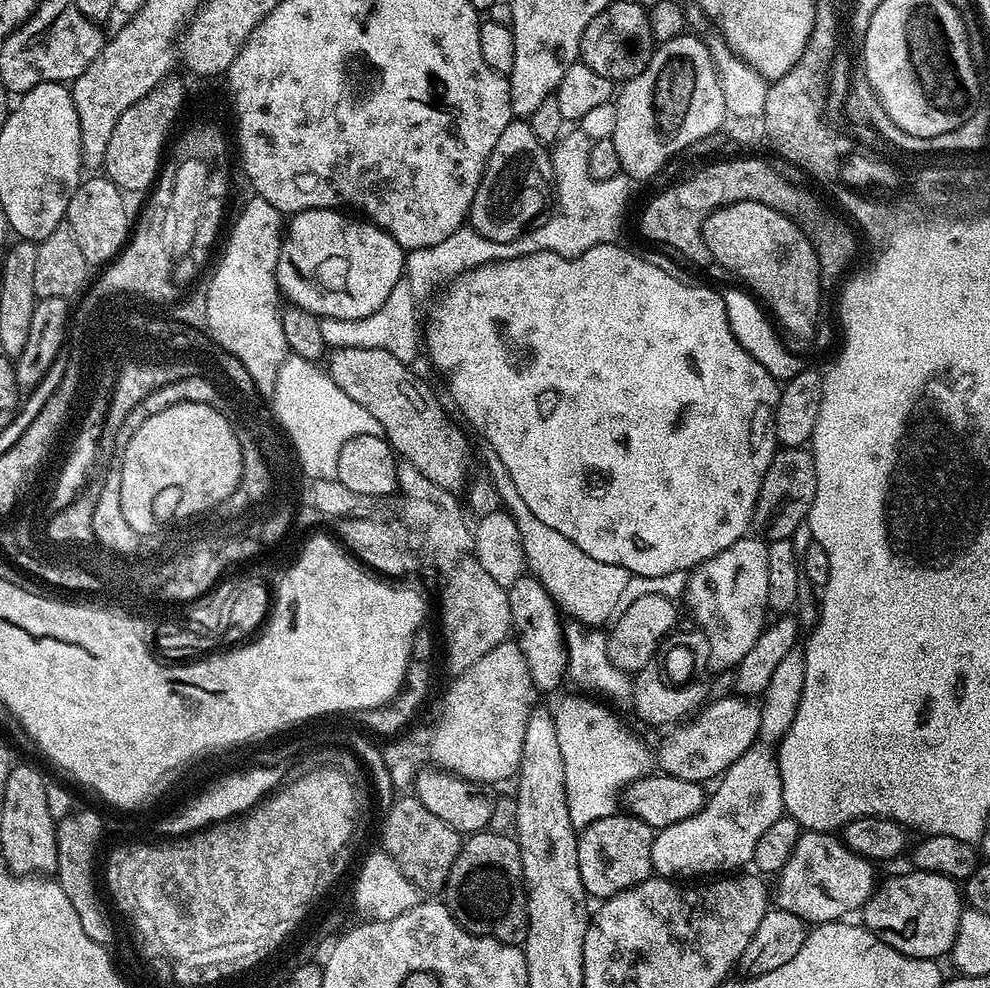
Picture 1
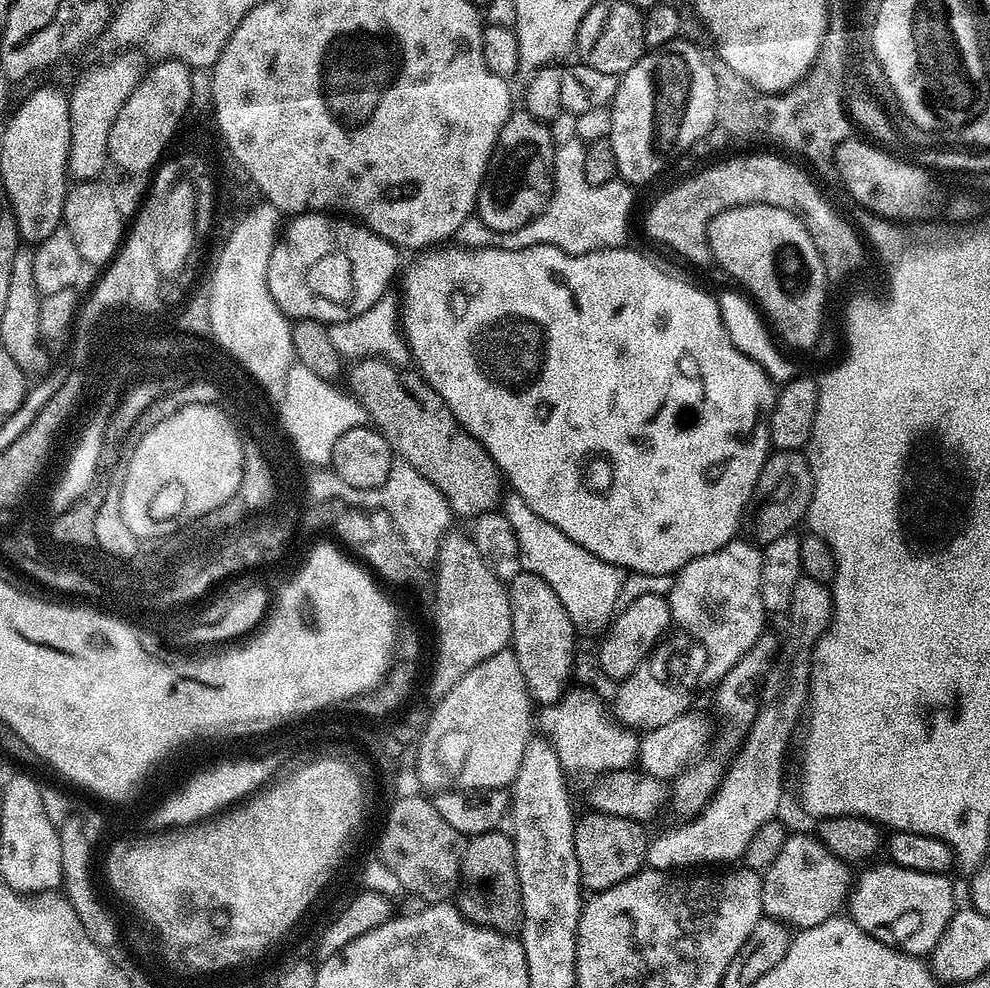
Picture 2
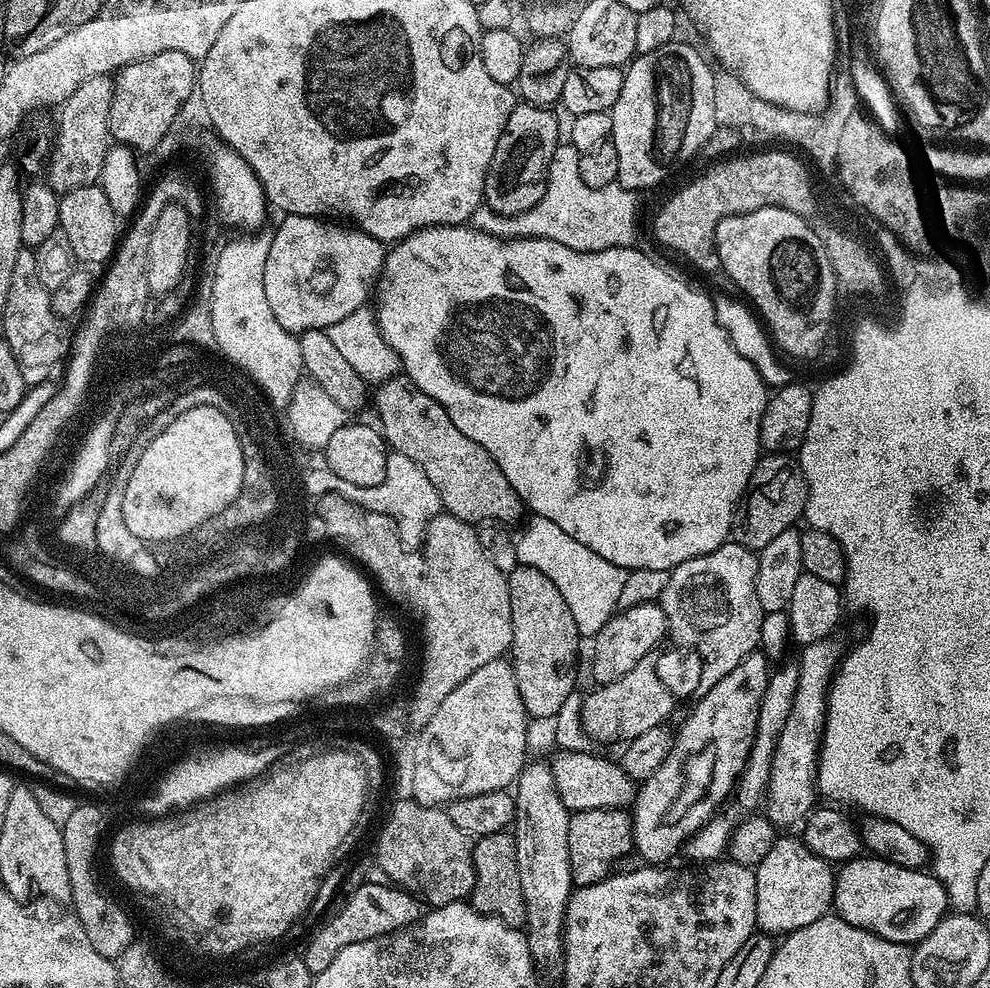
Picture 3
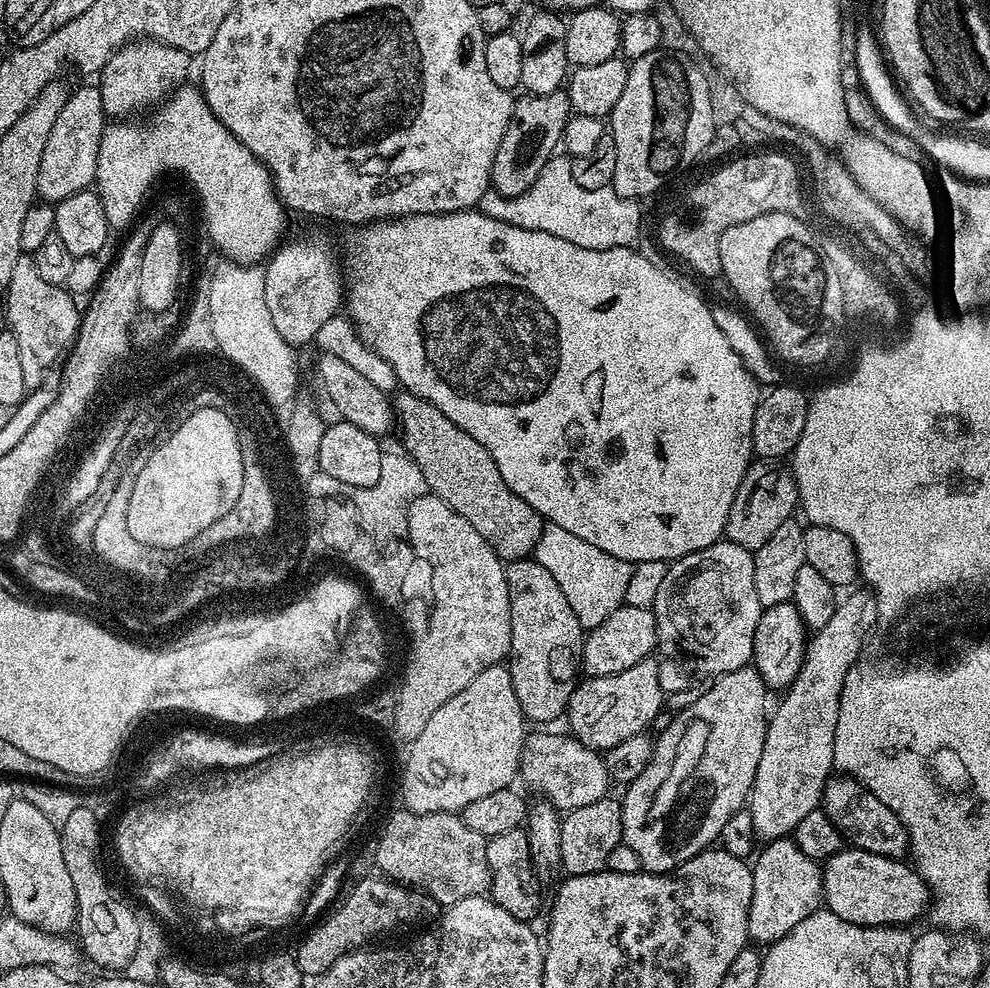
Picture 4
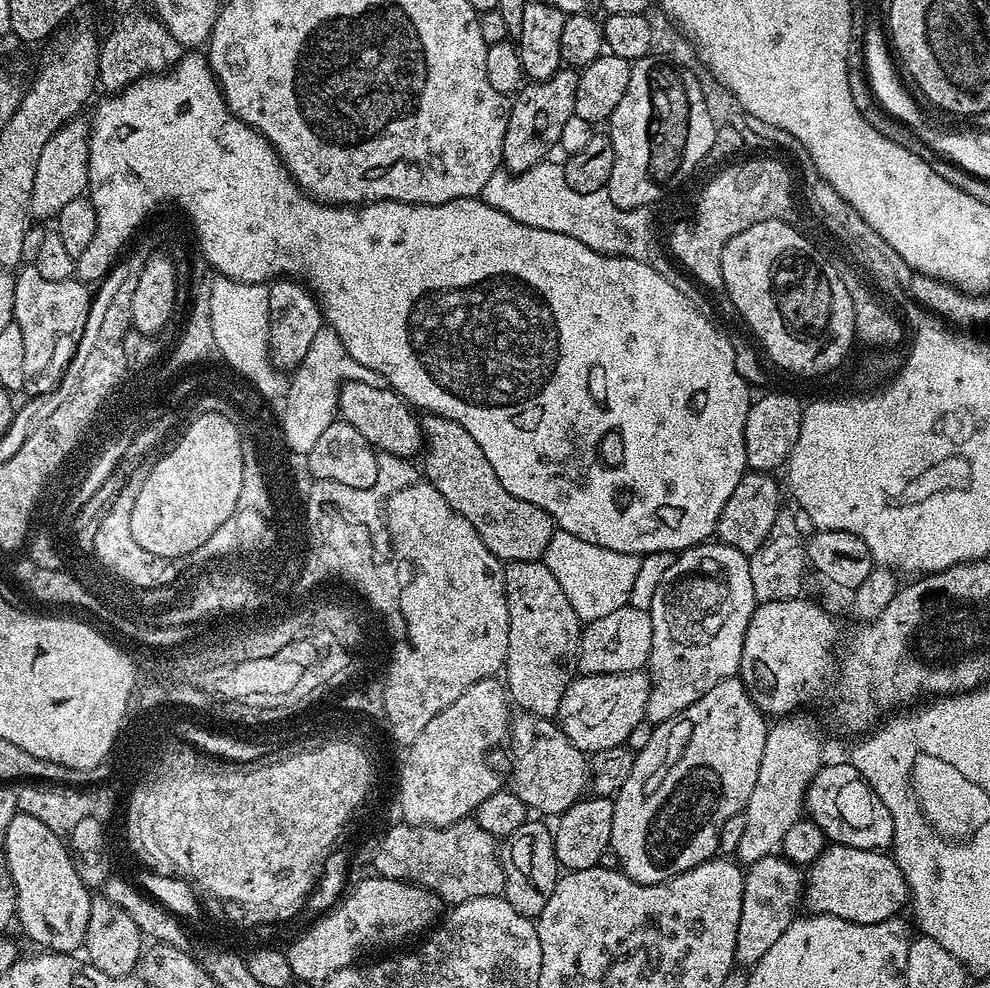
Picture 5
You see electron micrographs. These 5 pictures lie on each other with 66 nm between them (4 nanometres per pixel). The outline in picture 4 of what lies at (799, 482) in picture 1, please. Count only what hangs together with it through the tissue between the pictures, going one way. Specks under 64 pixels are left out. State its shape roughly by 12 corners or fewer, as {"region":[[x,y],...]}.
{"region":[[757,459],[724,536],[753,554],[793,519],[792,469]]}

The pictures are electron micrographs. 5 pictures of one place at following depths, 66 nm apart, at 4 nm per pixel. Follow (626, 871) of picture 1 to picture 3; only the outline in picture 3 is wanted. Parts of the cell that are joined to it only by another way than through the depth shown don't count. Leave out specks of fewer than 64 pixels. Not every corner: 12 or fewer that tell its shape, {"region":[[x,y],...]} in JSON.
{"region":[[622,808],[569,815],[576,886],[613,875],[633,851]]}

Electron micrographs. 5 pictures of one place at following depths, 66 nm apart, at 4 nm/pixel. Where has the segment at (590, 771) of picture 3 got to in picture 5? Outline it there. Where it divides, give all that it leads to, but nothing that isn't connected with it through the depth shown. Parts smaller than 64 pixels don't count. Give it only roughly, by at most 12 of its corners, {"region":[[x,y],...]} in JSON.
{"region":[[510,720],[512,784],[558,818],[590,788],[590,760],[559,723]]}

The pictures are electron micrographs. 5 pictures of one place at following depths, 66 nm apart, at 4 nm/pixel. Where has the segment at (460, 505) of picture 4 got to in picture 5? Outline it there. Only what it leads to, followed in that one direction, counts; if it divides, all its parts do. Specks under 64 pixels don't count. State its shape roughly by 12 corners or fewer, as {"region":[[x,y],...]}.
{"region":[[421,419],[427,483],[502,562],[558,530],[498,482],[458,422]]}

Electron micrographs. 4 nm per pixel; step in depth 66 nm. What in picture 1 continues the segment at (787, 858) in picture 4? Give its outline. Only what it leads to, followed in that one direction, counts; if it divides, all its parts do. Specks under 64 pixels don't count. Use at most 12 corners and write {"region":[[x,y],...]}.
{"region":[[801,831],[775,907],[808,926],[872,896],[873,861],[839,835]]}

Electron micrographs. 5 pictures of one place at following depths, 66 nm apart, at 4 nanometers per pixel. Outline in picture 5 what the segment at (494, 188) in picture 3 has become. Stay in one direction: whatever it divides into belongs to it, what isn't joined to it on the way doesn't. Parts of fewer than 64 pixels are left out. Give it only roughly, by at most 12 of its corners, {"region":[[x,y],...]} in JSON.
{"region":[[564,66],[511,97],[502,164],[545,163],[574,115],[578,75]]}

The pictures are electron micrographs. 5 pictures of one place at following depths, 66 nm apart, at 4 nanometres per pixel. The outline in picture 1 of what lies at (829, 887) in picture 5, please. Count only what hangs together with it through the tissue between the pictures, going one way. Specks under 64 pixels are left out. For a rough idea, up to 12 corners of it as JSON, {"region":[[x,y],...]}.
{"region":[[908,870],[873,891],[862,924],[902,954],[951,953],[957,881]]}

